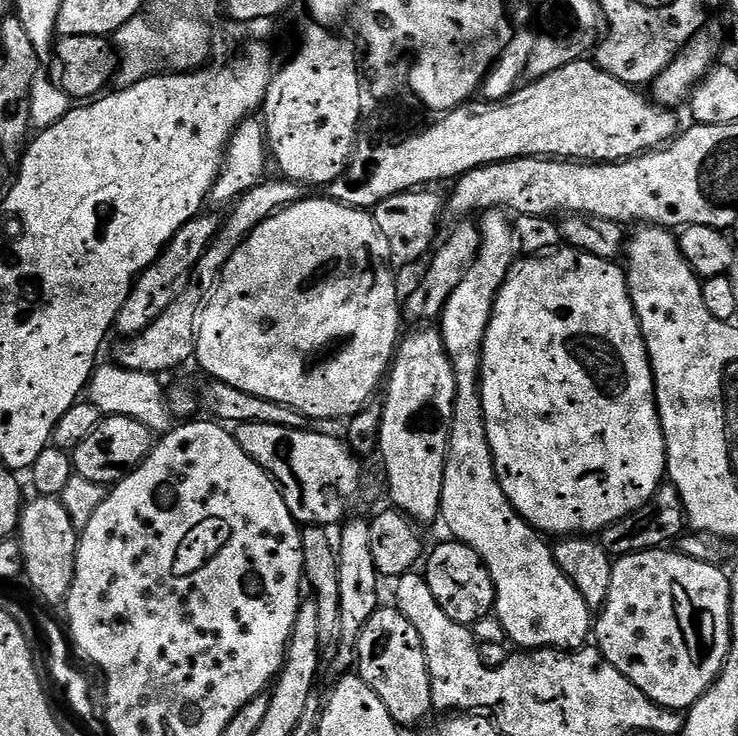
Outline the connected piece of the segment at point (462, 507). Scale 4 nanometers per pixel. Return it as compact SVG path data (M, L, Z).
M489 210L479 219L480 252L470 266L466 278L458 282L458 290L450 294L444 312L438 321L438 331L454 366L456 379L456 403L452 406L452 434L448 438L448 461L444 471L444 485L440 499L440 516L449 528L451 539L470 546L482 558L496 591L494 615L502 622L509 641L520 650L579 650L589 643L594 628L594 612L578 594L575 586L562 574L558 562L552 556L549 541L526 523L506 498L492 465L492 451L486 434L484 407L480 397L480 351L484 348L484 335L492 321L492 307L504 279L517 263L516 229L513 221L503 211Z

